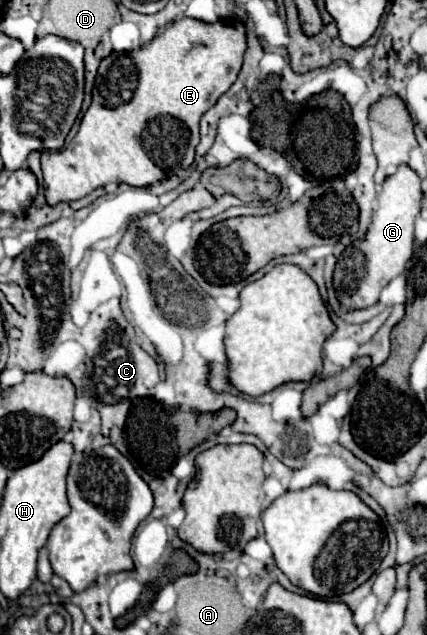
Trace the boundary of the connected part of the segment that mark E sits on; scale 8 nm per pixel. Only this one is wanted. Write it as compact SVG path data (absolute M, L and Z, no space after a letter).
M184 16L168 24L144 48L104 58L98 68L92 104L86 110L72 144L68 144L64 150L42 152L44 190L48 204L78 200L108 182L150 186L158 180L164 180L170 172L178 168L188 168L194 160L194 148L200 142L200 118L236 82L236 76L242 68L244 50L246 28L240 20L222 18L208 24Z

